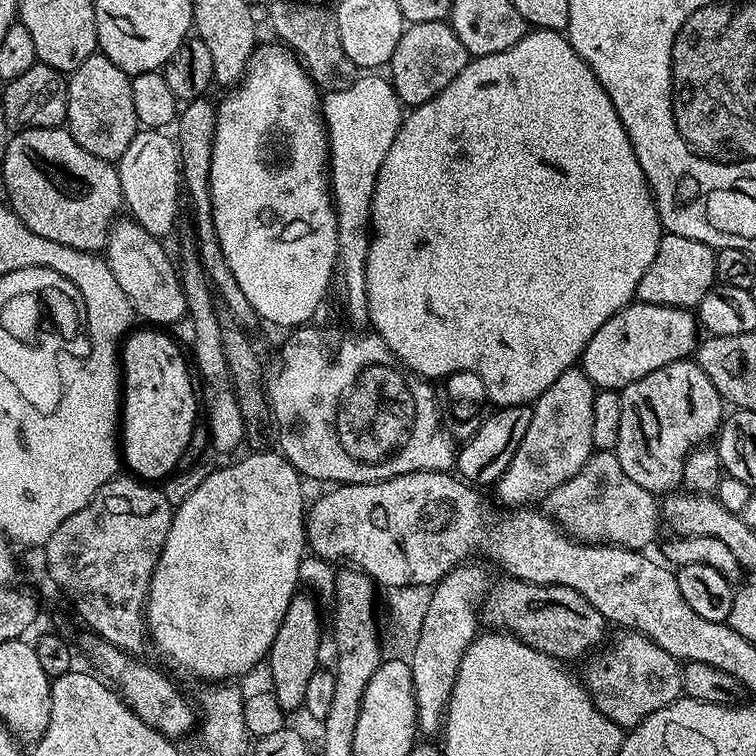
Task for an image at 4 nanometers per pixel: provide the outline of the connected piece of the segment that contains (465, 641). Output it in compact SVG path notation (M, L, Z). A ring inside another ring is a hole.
M465 562L450 570L450 574L446 574L446 578L442 578L440 583L431 589L432 597L424 608L424 617L421 620L419 617L418 620L418 631L414 636L416 645L412 648L410 663L416 703L416 727L419 735L424 738L432 738L435 732L437 735L441 731L458 666L478 635L478 609L494 583L487 563L472 563L476 562Z

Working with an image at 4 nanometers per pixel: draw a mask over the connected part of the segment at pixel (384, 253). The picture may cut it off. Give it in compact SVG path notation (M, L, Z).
M532 30L525 34L514 46L510 46L510 50L502 50L498 54L469 59L468 65L462 70L462 74L458 74L458 78L454 78L454 82L450 82L450 86L446 86L446 90L442 90L434 98L430 98L430 102L415 105L409 112L412 113L409 116L407 113L401 119L400 129L394 138L394 144L390 146L390 152L386 154L386 162L382 162L382 170L378 170L378 178L372 195L372 223L370 225L368 261L366 262L367 323L370 325L371 331L382 337L386 342L386 346L390 346L392 353L400 359L400 363L404 365L407 371L414 372L416 375L425 377L432 382L436 382L436 379L439 381L441 378L447 378L455 372L473 372L478 374L478 378L482 378L482 382L486 382L488 398L493 405L502 408L511 404L531 405L546 390L550 390L550 386L554 386L558 374L562 374L579 361L584 352L584 347L588 345L590 338L594 338L597 330L618 310L622 310L628 304L633 303L638 290L638 282L642 282L642 274L646 274L650 262L654 262L654 254L658 254L658 242L662 235L662 225L660 216L656 213L656 201L652 198L652 190L648 186L646 174L642 170L642 166L638 166L634 146L622 126L622 118L618 118L618 110L614 110L614 102L610 102L606 90L602 90L602 86L589 64L572 49L572 45L558 32Z

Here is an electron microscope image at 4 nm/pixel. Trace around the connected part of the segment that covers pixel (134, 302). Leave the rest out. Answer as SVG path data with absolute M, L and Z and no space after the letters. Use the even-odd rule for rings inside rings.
M120 218L108 231L108 241L103 251L110 266L110 274L114 274L118 286L122 286L122 294L126 294L133 313L139 319L141 316L149 320L152 326L176 324L180 319L185 319L188 311L177 265L160 244L163 243L147 233L136 220Z

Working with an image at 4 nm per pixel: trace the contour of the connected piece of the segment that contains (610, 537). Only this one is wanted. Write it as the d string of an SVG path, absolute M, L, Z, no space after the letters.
M593 451L578 474L544 497L542 511L556 523L557 528L585 544L613 544L615 548L644 550L660 526L662 528L661 505L657 497L627 476L615 451Z

